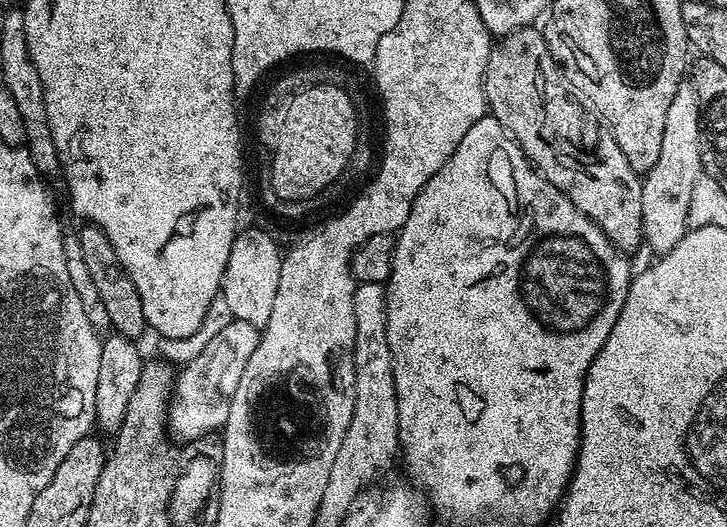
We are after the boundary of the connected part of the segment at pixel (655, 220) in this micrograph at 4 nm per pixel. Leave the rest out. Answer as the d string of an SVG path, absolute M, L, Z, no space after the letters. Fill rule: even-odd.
M682 82L674 90L670 110L666 110L666 126L662 130L662 154L649 172L642 176L642 230L643 243L653 253L674 250L690 231L687 211L694 182L701 174L700 166L700 99L692 83Z

